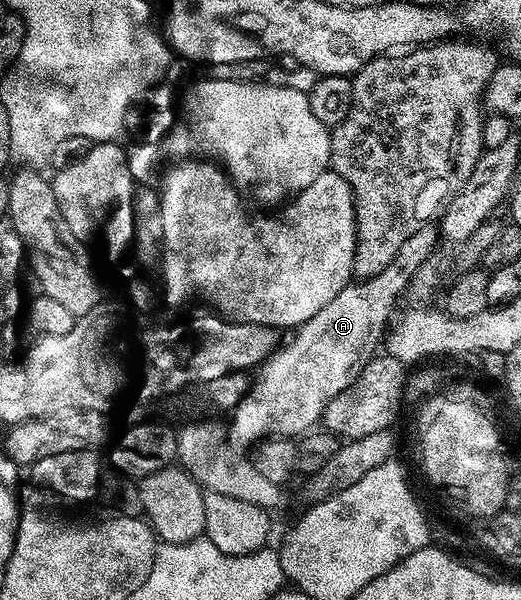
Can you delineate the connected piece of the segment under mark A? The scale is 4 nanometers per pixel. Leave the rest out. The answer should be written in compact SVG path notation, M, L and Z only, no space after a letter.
M428 224L413 232L409 240L401 244L397 256L393 256L377 276L352 281L350 286L337 292L337 296L333 296L317 316L302 322L292 333L295 335L265 359L257 370L259 379L250 383L247 395L230 415L229 437L232 443L250 447L265 438L291 440L296 437L294 434L306 435L314 427L311 425L322 419L329 400L349 389L368 362L376 357L399 297L408 293L411 277L417 268L436 253L437 230L433 227Z

